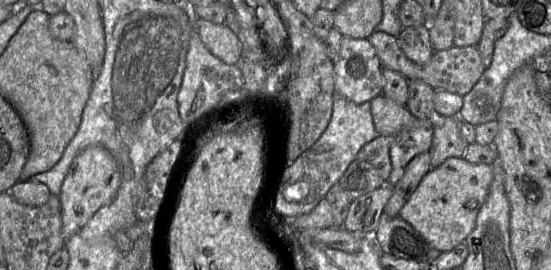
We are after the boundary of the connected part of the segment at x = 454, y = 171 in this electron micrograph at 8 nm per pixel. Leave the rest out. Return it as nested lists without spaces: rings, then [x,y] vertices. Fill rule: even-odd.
[[[462,157],[446,159],[438,167],[431,168],[423,177],[414,193],[403,206],[399,217],[408,222],[426,241],[440,252],[446,252],[464,243],[474,229],[478,211],[487,198],[493,180],[493,171],[489,164],[473,164]]]

